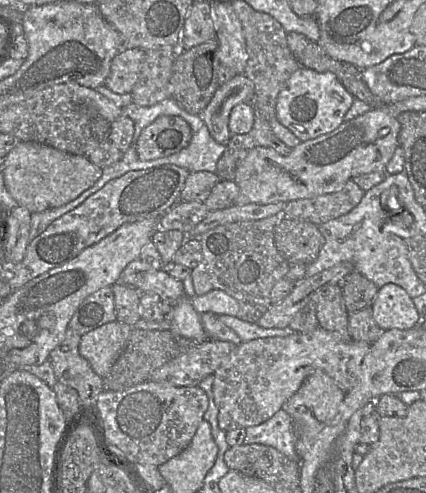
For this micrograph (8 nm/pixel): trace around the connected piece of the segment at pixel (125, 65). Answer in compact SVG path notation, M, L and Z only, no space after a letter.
M126 48L118 53L111 62L105 87L117 94L131 93L145 54L146 51L140 48Z

